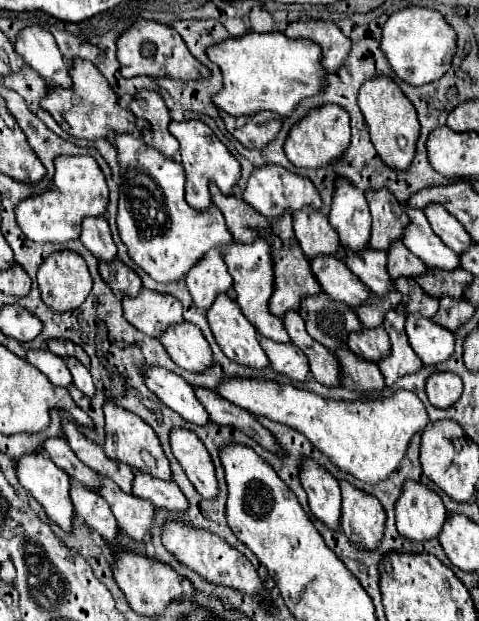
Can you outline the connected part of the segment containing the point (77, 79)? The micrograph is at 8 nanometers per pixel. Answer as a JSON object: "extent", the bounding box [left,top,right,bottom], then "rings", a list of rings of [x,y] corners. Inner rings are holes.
{"extent":[40,59,142,139],"rings":[[[74,59],[72,69],[70,69],[70,77],[72,77],[70,89],[60,89],[60,87],[52,85],[48,95],[40,101],[40,107],[46,109],[66,133],[70,133],[78,139],[82,139],[82,137],[84,139],[104,139],[110,133],[112,135],[114,133],[138,135],[142,131],[136,125],[134,113],[130,113],[128,109],[123,109],[120,106],[117,94],[94,63],[90,63],[86,59]]]}

